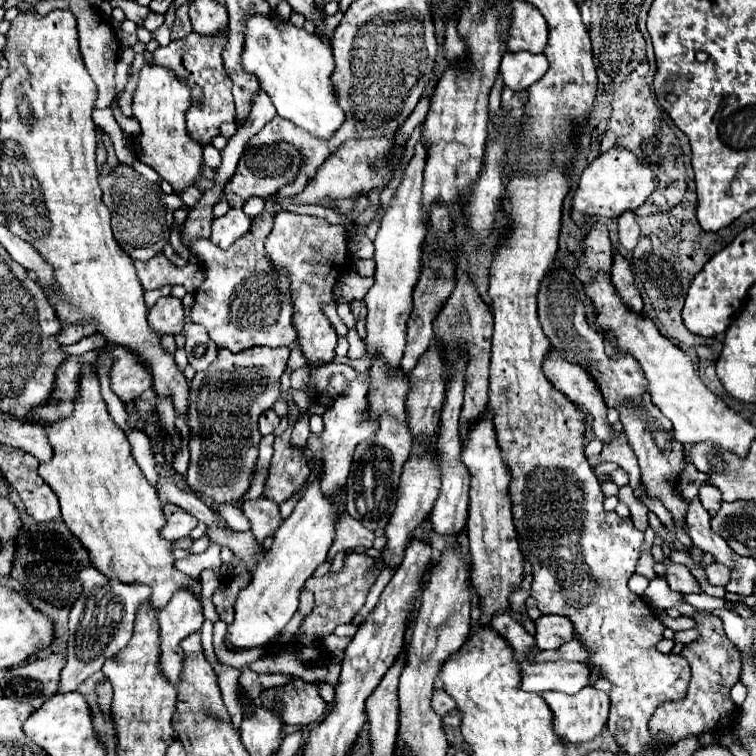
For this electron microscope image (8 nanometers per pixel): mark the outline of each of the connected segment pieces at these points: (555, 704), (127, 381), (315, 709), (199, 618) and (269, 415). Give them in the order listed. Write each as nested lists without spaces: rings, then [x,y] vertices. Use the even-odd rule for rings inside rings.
[[[586,686],[584,690],[580,690],[578,694],[564,694],[564,692],[542,692],[540,694],[546,704],[550,706],[550,710],[554,712],[554,730],[558,736],[562,736],[564,740],[568,742],[588,742],[592,740],[594,736],[598,736],[602,732],[602,728],[606,726],[606,720],[608,720],[608,708],[610,708],[610,698],[608,694],[592,688],[592,686]]]
[[[116,346],[112,356],[112,390],[118,394],[118,398],[128,402],[152,386],[152,372],[136,354],[124,346]]]
[[[300,678],[284,686],[264,690],[260,696],[264,706],[274,706],[276,698],[280,700],[282,720],[286,724],[310,726],[312,722],[318,722],[326,710],[326,702],[320,698],[316,684],[304,682]]]
[[[186,588],[178,590],[170,602],[158,610],[158,622],[160,622],[160,668],[164,672],[164,676],[178,686],[180,682],[180,670],[182,670],[182,660],[184,660],[184,652],[180,650],[180,642],[188,636],[194,634],[196,630],[202,628],[204,622],[204,614],[202,614],[202,604],[200,600]]]
[[[268,410],[268,412],[264,412],[264,414],[260,416],[260,420],[258,420],[262,436],[266,436],[266,434],[272,434],[272,432],[274,432],[274,428],[278,426],[278,422],[280,422],[280,418],[278,418],[278,414],[276,414],[274,410]]]

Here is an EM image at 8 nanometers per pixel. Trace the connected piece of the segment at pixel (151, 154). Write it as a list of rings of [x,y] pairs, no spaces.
[[[146,58],[146,64],[140,70],[140,78],[138,78],[138,90],[134,94],[134,102],[132,102],[132,110],[134,110],[134,118],[140,122],[142,126],[142,134],[140,134],[140,152],[138,158],[140,162],[148,164],[152,170],[158,172],[160,180],[166,180],[172,188],[174,194],[182,194],[186,188],[194,186],[196,180],[202,176],[202,146],[196,146],[196,142],[192,142],[192,138],[188,138],[186,132],[186,110],[188,110],[188,102],[190,102],[190,90],[188,86],[184,86],[184,82],[180,82],[172,70],[164,70],[162,66],[152,66],[150,58]]]

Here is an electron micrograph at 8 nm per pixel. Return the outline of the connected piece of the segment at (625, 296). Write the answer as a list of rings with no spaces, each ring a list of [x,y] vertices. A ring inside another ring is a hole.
[[[614,252],[610,278],[612,278],[614,288],[618,290],[618,296],[622,296],[622,300],[628,304],[628,308],[632,308],[634,312],[642,312],[642,296],[634,284],[634,276],[630,272],[628,260],[624,256],[620,256],[618,252]]]

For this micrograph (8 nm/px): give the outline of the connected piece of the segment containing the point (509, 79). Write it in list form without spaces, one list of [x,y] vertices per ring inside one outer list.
[[[504,52],[500,62],[500,72],[504,84],[512,90],[526,90],[536,80],[540,80],[548,70],[548,60],[544,54],[532,52]]]

